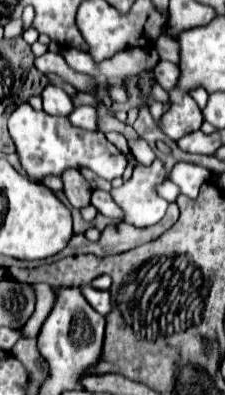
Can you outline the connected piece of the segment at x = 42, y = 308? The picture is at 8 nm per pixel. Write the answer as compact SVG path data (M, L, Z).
M35 284L34 293L36 298L35 312L29 318L29 324L25 324L25 328L23 328L23 334L29 334L29 336L39 334L41 324L49 316L51 308L53 308L53 302L55 302L55 292L49 284Z

